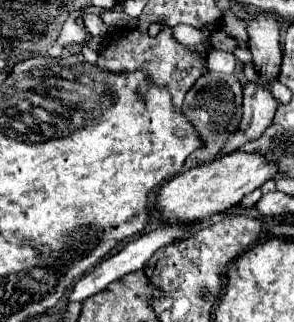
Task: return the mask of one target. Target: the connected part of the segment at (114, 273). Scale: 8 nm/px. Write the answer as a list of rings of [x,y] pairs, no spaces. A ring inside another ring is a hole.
[[[169,224],[169,226],[161,226],[161,228],[157,228],[157,230],[151,230],[151,232],[143,234],[143,236],[139,236],[137,240],[131,240],[119,254],[105,258],[101,264],[97,264],[93,270],[89,270],[89,272],[75,284],[75,288],[73,288],[71,296],[69,296],[69,300],[81,300],[81,302],[83,302],[85,298],[89,298],[89,296],[93,296],[93,294],[105,290],[111,282],[121,280],[125,274],[131,274],[131,272],[141,270],[141,268],[145,266],[145,262],[147,262],[161,246],[167,246],[169,242],[175,242],[175,240],[183,238],[191,228],[193,228],[193,226],[187,226],[187,224],[175,224],[175,226]]]

